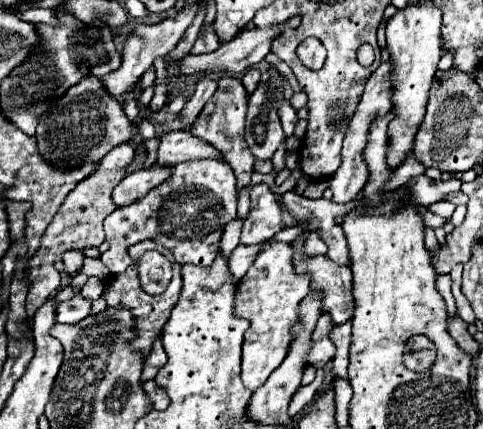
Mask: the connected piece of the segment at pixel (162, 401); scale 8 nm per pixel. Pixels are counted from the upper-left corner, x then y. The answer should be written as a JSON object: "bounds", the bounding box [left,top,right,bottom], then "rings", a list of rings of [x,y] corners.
{"bounds":[145,380,169,410],"rings":[[[147,380],[145,382],[145,388],[147,388],[147,396],[151,398],[153,406],[157,410],[165,410],[169,406],[169,396],[167,396],[167,390],[161,388],[155,380]]]}

